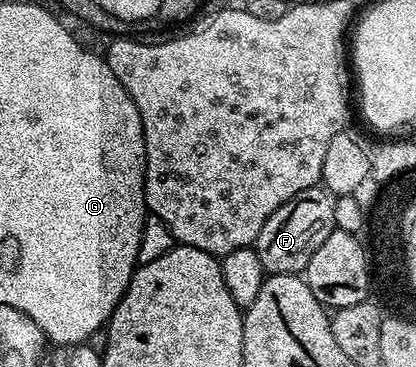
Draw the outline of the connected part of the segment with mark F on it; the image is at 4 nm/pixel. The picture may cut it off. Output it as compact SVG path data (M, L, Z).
M317 186L294 194L294 198L278 206L278 210L266 218L254 245L258 258L262 258L265 273L278 276L303 273L310 258L314 258L314 250L318 250L318 246L322 246L322 242L326 242L336 228L335 205L332 193Z

